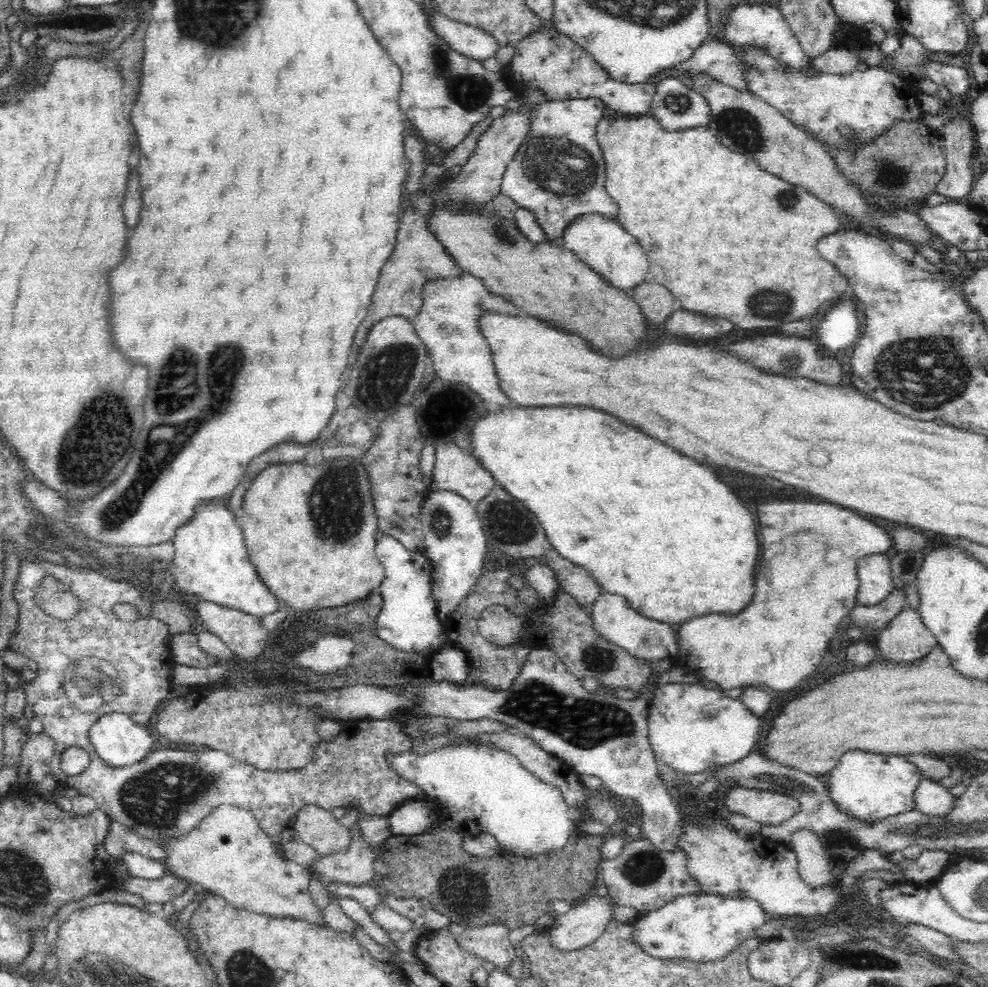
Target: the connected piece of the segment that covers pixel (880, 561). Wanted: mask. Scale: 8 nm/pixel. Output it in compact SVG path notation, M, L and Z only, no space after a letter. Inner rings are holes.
M886 552L868 554L857 562L859 587L856 604L866 608L877 605L894 590L890 555Z

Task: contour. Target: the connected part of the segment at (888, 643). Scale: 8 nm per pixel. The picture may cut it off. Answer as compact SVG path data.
M909 604L894 616L877 638L880 659L891 660L894 664L912 664L924 658L937 644L919 611Z

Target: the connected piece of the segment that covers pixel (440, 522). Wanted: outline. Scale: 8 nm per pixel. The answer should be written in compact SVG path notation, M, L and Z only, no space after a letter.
M448 489L429 491L421 506L424 533L423 554L433 566L433 599L436 601L437 617L446 621L456 610L459 602L473 589L482 571L486 556L486 538L475 503Z

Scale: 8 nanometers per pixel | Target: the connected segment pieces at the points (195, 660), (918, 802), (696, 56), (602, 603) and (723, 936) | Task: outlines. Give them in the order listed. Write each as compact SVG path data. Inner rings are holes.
M183 632L169 634L169 649L173 657L173 663L196 667L206 670L217 663L199 645L197 634Z
M923 776L914 793L915 809L928 816L944 816L952 812L956 798L949 793L949 789Z
M717 37L712 41L707 40L694 51L691 59L678 63L675 68L688 78L705 74L738 91L749 92L745 82L747 74L738 50L736 46Z
M602 591L594 601L592 608L588 608L593 622L593 627L600 636L608 642L617 644L627 650L634 658L644 660L660 660L660 658L675 659L679 650L676 634L673 633L668 623L642 616L632 610L628 601L620 595Z
M686 894L677 896L664 906L646 913L640 920L635 920L633 937L638 946L654 958L687 958L694 962L715 962L734 952L742 940L754 936L756 928L766 924L766 913L760 903L747 896L722 896L721 894Z

